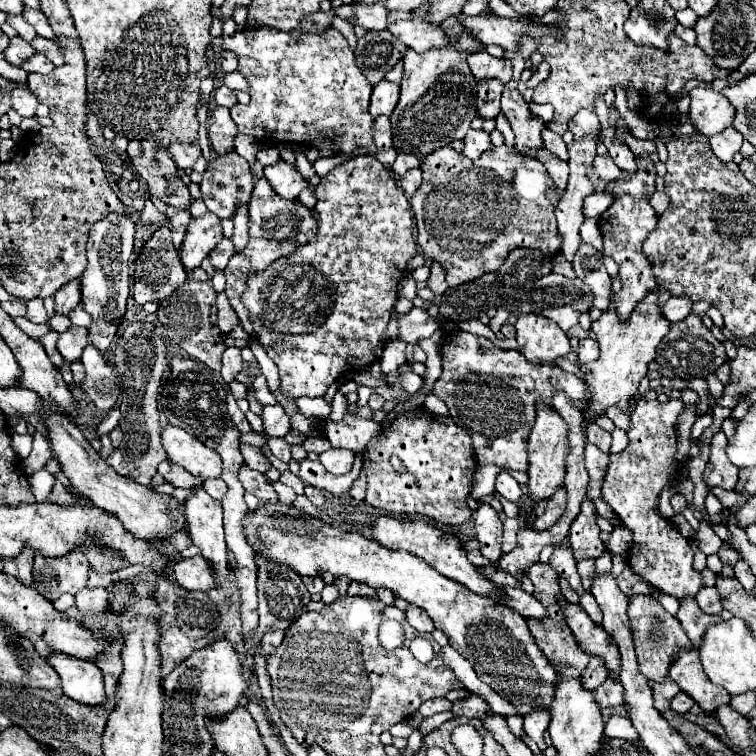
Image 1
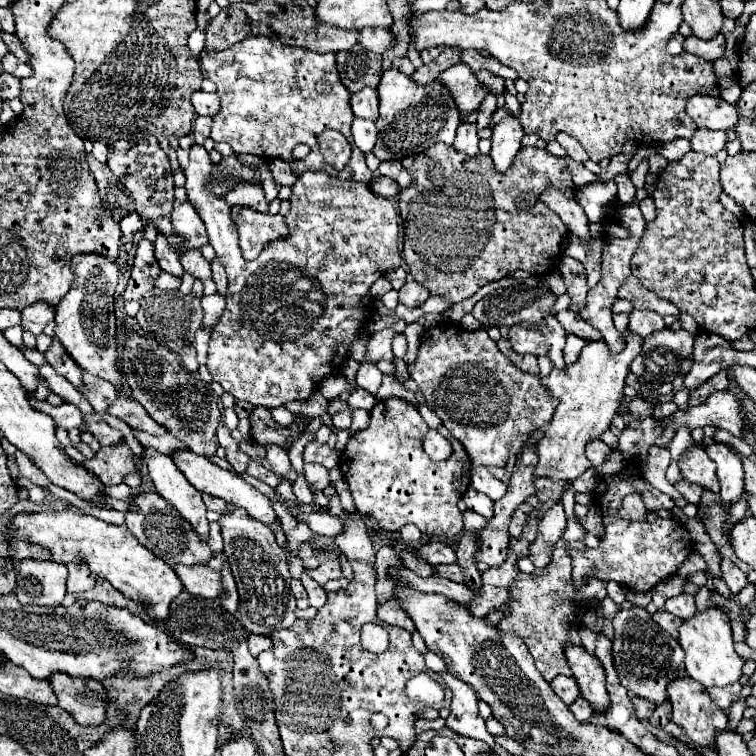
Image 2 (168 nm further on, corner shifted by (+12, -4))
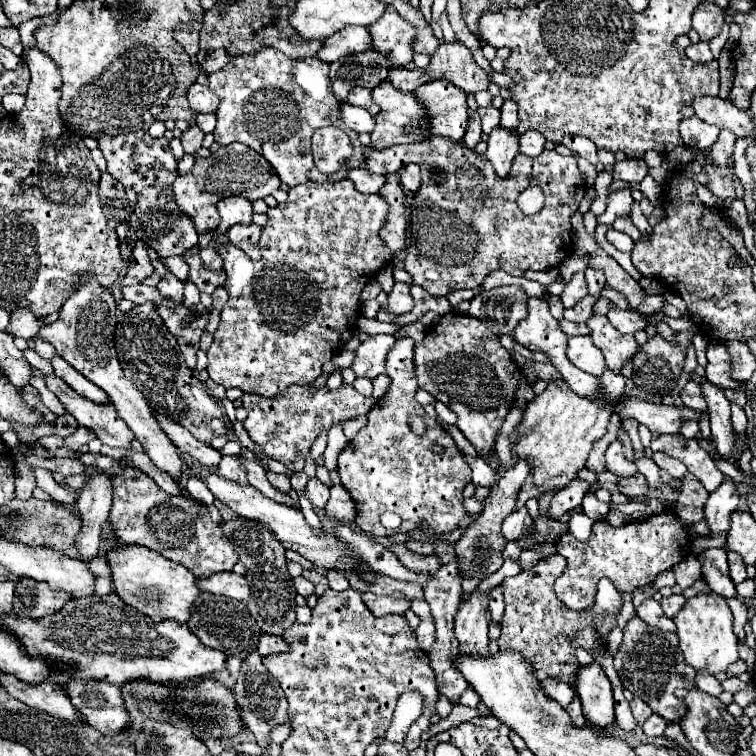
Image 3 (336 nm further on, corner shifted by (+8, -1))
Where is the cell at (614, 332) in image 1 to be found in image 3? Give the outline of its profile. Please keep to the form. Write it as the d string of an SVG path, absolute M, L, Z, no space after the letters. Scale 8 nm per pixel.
M606 370L600 376L600 392L602 398L580 398L564 380L550 380L544 392L536 394L534 400L528 402L522 426L518 428L520 438L516 440L514 454L518 458L526 458L532 470L518 494L516 508L522 508L528 498L540 498L546 490L564 488L584 468L594 444L606 432L606 424L612 416L612 402L620 402L624 396L624 376L620 372Z

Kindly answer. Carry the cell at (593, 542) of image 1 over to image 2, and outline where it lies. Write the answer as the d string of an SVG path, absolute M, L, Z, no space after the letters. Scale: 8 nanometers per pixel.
M560 539L554 545L552 560L544 569L534 569L534 573L518 573L508 593L508 611L500 619L500 631L512 631L522 637L530 655L536 659L536 669L550 683L556 675L572 675L566 663L564 647L570 643L570 627L580 627L584 615L590 609L590 601L602 601L606 583L592 579L584 589L576 589L572 585L572 559L564 549L564 541Z

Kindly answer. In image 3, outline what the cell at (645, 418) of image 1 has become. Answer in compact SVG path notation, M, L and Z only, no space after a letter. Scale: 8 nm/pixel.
M662 512L648 516L642 522L628 522L620 528L614 528L608 522L600 520L594 522L588 542L578 542L568 532L556 542L556 546L558 554L562 554L568 562L564 574L556 580L556 596L568 608L584 610L592 606L600 578L612 580L612 584L624 592L634 592L636 588L651 585L660 572L674 568L682 558L690 556L692 538L686 526L672 512Z

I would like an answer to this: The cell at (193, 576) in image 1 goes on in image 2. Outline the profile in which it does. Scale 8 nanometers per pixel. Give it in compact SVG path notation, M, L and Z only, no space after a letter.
M178 565L178 567L174 567L174 571L180 577L184 589L196 597L216 599L224 591L220 571L214 571L206 565L194 565L194 567Z

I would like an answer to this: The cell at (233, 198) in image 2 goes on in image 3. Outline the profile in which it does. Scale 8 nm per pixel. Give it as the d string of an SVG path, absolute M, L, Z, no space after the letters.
M228 196L218 202L220 212L220 224L217 230L226 232L234 224L250 224L252 222L252 202L244 196Z

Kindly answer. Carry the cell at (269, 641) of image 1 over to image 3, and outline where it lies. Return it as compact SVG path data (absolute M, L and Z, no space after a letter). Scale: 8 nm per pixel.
M262 634L260 636L258 654L262 658L264 656L270 656L270 654L276 654L276 652L286 652L286 650L288 650L288 644L280 636L270 636L270 634Z

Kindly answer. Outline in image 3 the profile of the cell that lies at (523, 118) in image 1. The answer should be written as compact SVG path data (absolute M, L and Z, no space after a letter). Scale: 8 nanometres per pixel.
M496 126L488 138L486 158L492 162L498 176L508 176L510 164L520 150L520 136L508 128Z

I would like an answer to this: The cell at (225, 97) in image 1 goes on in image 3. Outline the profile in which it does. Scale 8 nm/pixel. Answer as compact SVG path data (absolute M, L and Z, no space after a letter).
M196 82L188 90L188 102L194 112L216 112L220 98L216 98L216 94L212 94L208 86L202 86Z

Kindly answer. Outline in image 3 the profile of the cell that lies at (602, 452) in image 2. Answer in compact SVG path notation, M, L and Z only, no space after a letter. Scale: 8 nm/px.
M614 440L606 450L606 470L610 470L616 476L632 476L638 472L636 464L626 460L622 452L622 444L618 440Z

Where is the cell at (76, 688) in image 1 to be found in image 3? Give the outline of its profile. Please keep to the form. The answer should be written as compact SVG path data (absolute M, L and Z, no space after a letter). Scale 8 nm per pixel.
M70 680L64 690L86 722L102 734L116 734L128 726L120 688L96 680Z

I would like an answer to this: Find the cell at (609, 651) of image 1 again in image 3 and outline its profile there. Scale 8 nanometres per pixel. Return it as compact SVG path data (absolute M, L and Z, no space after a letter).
M598 662L580 666L576 672L576 694L582 700L582 712L596 728L606 728L614 722L612 686Z

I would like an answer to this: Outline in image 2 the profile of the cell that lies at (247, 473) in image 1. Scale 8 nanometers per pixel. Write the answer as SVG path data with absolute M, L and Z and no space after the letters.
M240 511L223 516L219 524L224 537L224 555L230 563L240 595L238 613L244 629L256 635L272 635L278 629L290 627L296 621L296 599L288 589L288 581L292 579L288 573L288 561L284 551L278 547L274 533Z

